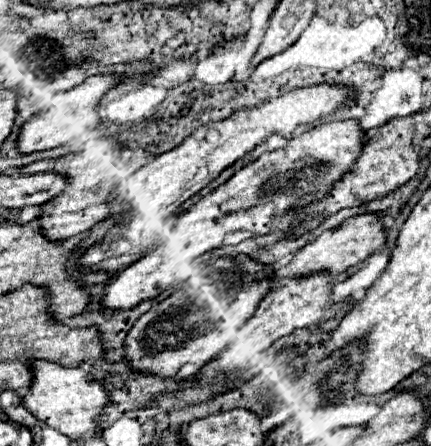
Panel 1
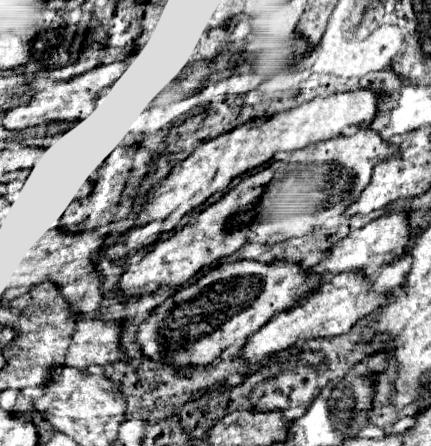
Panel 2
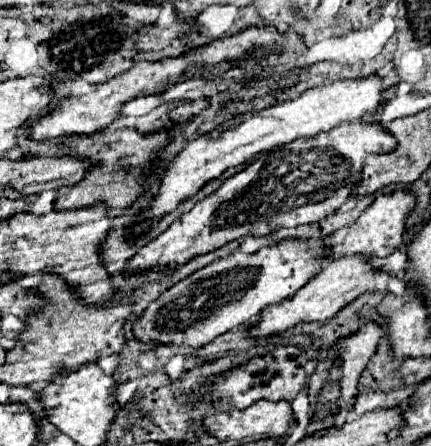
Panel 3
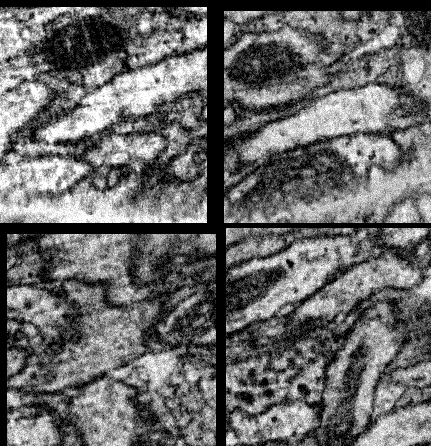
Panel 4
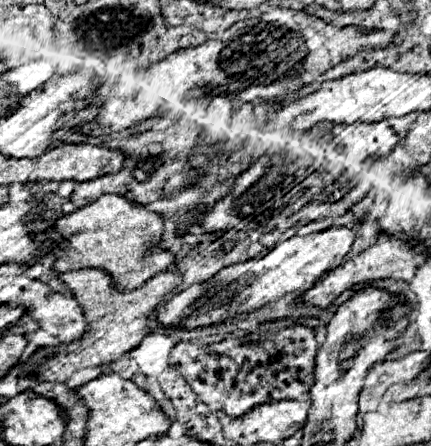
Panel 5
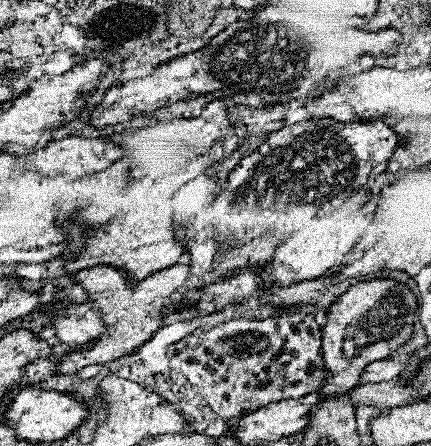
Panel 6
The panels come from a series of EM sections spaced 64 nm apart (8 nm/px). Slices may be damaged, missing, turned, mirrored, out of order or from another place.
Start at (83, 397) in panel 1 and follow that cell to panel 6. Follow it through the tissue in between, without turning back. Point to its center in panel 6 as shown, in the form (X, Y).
(135, 414)

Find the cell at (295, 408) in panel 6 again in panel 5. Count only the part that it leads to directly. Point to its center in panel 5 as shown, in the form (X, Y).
(273, 423)

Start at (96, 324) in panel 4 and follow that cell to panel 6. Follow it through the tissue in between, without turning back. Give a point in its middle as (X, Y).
(132, 311)

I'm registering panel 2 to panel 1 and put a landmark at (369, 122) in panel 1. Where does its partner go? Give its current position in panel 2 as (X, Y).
(384, 135)

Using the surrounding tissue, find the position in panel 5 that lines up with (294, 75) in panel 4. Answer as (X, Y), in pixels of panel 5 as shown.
(288, 62)

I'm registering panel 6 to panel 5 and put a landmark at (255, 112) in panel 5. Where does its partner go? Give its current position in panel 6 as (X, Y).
(254, 112)

